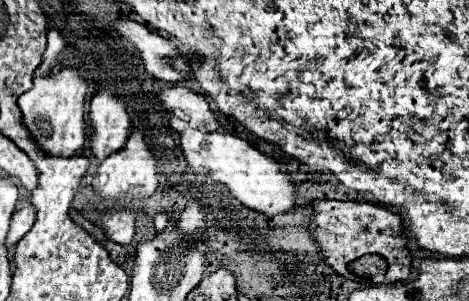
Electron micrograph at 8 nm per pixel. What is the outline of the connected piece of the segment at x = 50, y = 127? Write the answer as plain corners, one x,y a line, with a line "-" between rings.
63,69
57,75
45,75
33,79
33,89
19,97
19,109
23,115
23,123
31,133
33,141
41,147
43,153
53,157
71,157
77,149
85,145
85,119
83,119
83,103
85,103
87,83
75,69

